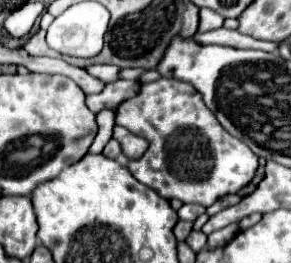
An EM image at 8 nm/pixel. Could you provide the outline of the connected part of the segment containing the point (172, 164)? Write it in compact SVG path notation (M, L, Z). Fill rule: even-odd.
M158 79L142 85L140 93L124 101L116 111L116 125L144 137L150 145L140 159L130 159L122 153L120 143L110 139L102 153L118 161L140 183L154 189L164 199L180 199L182 203L210 207L216 199L238 193L252 181L258 169L258 157L248 145L224 131L204 105L200 93L184 81Z

